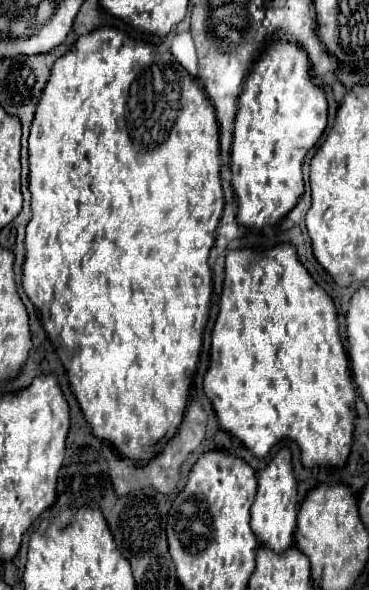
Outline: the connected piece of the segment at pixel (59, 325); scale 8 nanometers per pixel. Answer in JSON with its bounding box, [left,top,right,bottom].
[23,27,223,461]

